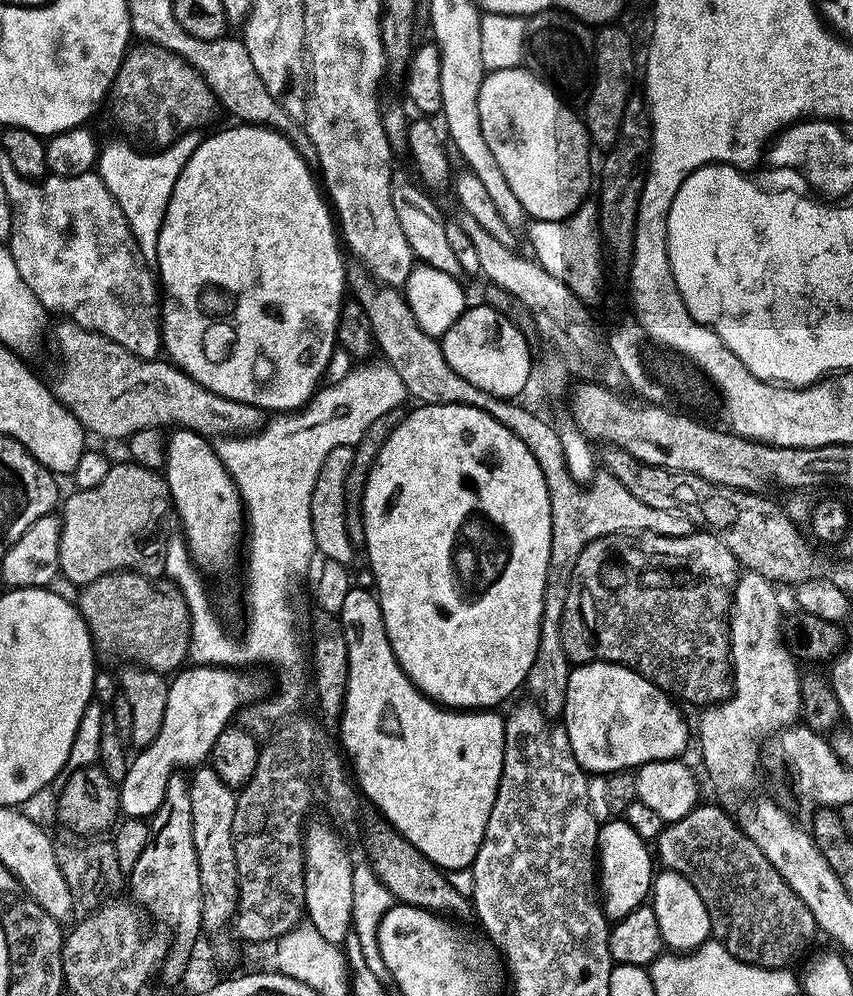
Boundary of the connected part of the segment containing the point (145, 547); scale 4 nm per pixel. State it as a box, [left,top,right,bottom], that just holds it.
[60,462,174,586]

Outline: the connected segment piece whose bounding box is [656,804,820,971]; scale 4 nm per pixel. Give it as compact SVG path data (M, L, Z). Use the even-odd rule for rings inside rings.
M705 804L699 805L690 815L687 815L682 822L667 825L664 829L663 834L656 841L656 856L657 859L662 862L661 867L664 870L670 870L678 873L692 886L694 886L696 892L698 892L700 898L704 901L708 915L710 915L711 932L712 938L715 943L720 944L730 954L733 954L734 958L738 958L744 964L749 964L752 967L758 967L760 969L766 969L768 971L785 971L792 965L796 960L800 959L802 954L813 944L816 936L819 937L820 931L816 918L812 915L812 911L808 909L808 906L804 903L804 900L794 893L790 885L785 881L783 876L778 873L776 868L770 864L768 858L761 852L760 849L753 847L750 852L746 853L746 846L748 848L747 841L740 830L737 821L730 815L730 817L720 808L716 806L704 806Z

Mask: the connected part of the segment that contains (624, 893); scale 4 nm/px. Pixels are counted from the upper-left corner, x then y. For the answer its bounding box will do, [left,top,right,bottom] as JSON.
[598,818,654,922]

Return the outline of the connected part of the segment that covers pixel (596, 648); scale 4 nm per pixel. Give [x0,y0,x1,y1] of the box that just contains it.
[562,530,742,706]

